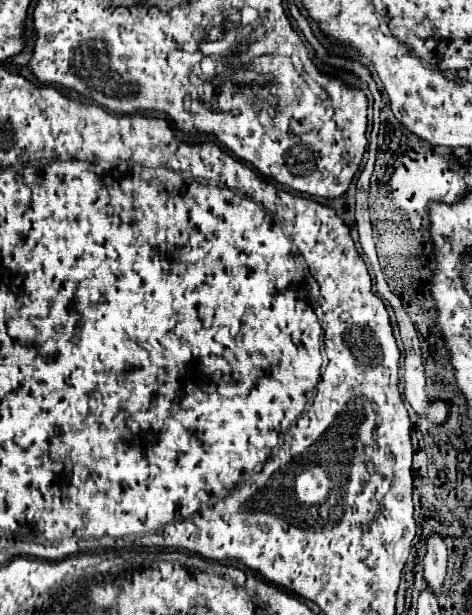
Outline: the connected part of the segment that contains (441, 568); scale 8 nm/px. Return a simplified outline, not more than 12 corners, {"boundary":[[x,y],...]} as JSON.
{"boundary":[[433,534],[425,554],[425,582],[437,594],[447,574],[447,548]]}

